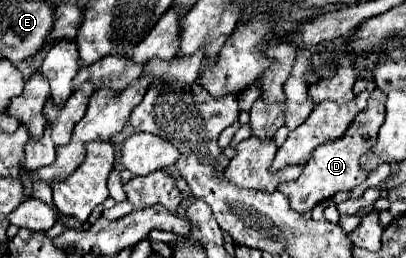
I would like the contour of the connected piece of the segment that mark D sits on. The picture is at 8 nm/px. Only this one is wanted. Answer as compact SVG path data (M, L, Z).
M366 82L366 88L370 90L368 108L356 116L356 120L350 124L350 130L344 134L344 138L340 138L338 142L326 142L326 144L318 146L318 150L314 150L314 156L310 158L310 164L304 166L300 178L278 186L278 190L290 198L290 206L294 210L298 210L300 214L306 210L312 210L318 202L332 198L336 192L350 192L352 188L356 188L358 184L362 184L366 180L368 172L364 172L360 168L360 156L364 152L368 152L370 146L374 146L374 142L378 138L378 130L380 130L380 126L384 122L384 114L386 114L384 112L386 96L382 94L382 90L376 88L372 82Z

